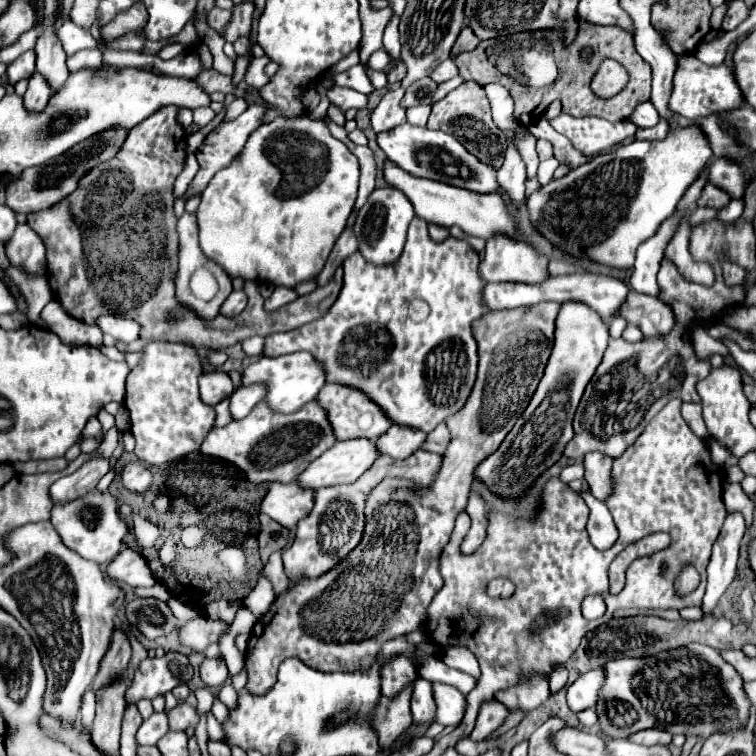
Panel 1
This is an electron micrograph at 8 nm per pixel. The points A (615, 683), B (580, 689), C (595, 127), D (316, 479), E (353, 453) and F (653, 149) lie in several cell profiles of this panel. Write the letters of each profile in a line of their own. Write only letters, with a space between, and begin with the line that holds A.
A
B
C
D E
F

